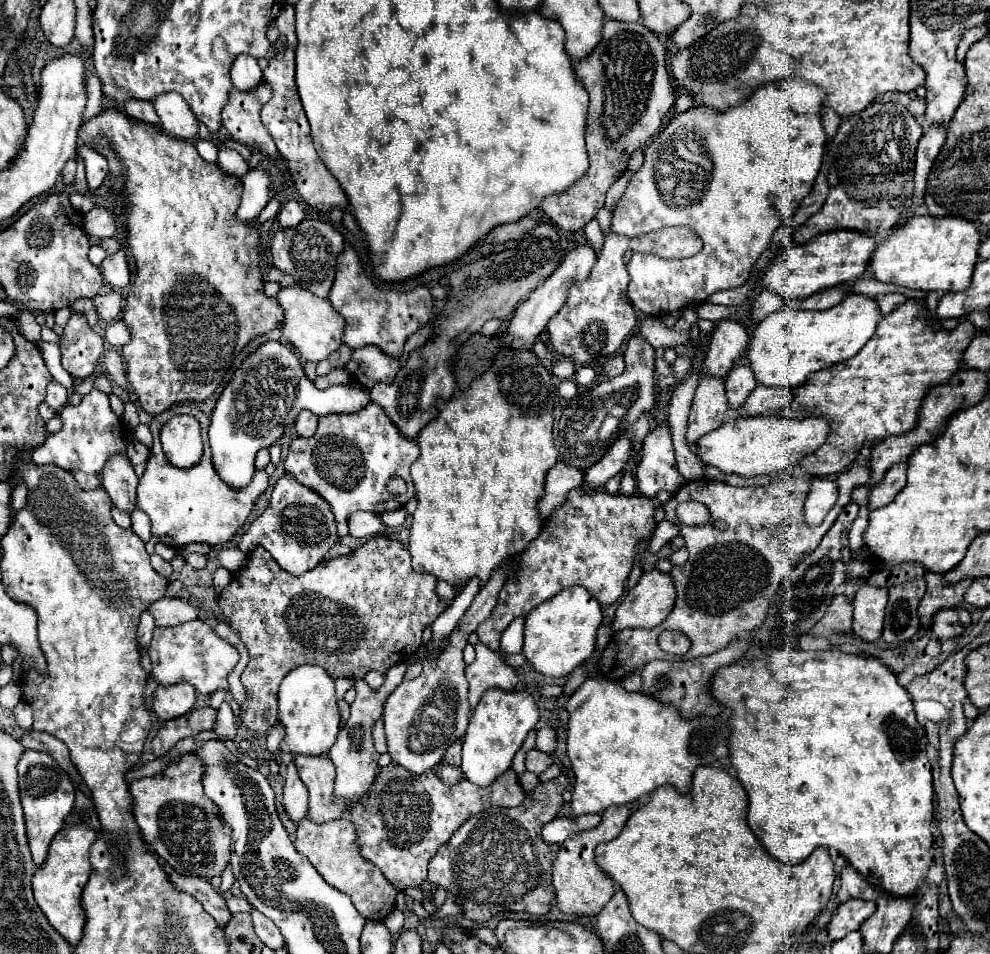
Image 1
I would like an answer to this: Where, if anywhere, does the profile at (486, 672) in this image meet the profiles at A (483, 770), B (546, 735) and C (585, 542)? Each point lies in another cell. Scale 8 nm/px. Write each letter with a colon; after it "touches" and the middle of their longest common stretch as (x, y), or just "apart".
A: touches (487, 690)
B: apart
C: touches (488, 647)

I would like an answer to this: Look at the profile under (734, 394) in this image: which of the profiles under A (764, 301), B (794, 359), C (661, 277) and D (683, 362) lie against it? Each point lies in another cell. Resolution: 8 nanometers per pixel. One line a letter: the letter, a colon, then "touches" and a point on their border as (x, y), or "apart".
A: apart
B: touches (753, 373)
C: apart
D: apart

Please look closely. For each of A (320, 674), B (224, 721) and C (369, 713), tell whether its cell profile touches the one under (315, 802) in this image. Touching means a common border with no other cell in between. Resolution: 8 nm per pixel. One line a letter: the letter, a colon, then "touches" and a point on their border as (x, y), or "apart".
A: touches (309, 754)
B: apart
C: touches (334, 781)

